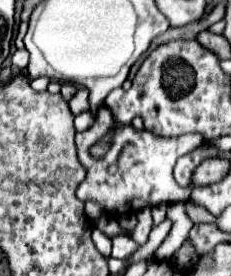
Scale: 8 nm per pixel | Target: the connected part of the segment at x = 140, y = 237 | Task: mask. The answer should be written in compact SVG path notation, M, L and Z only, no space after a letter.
M144 208L136 212L136 217L138 223L134 230L131 232L131 237L136 241L140 246L144 245L147 241L149 233L152 229L153 218L150 208Z

